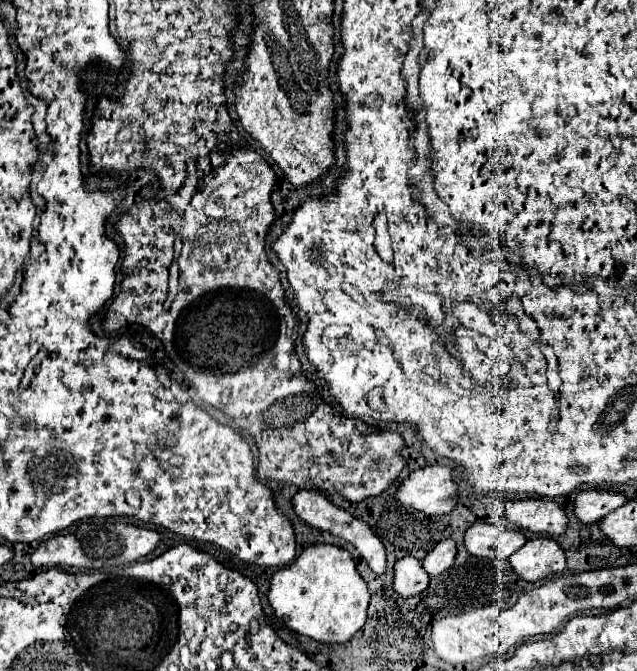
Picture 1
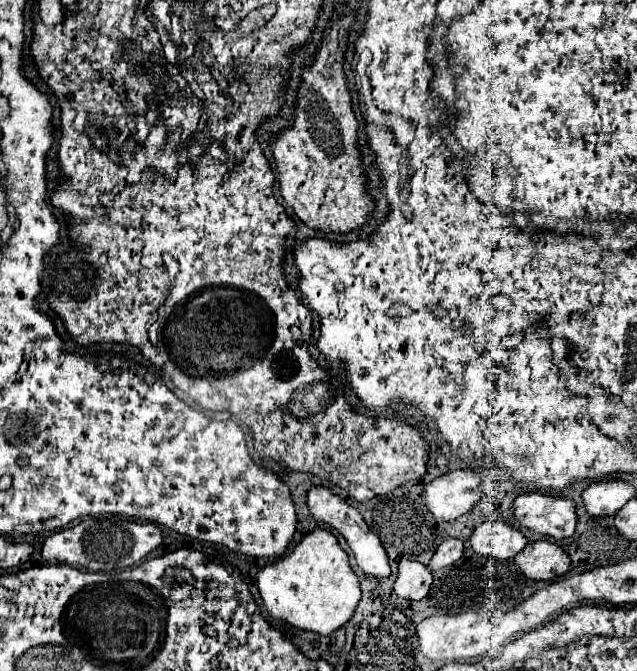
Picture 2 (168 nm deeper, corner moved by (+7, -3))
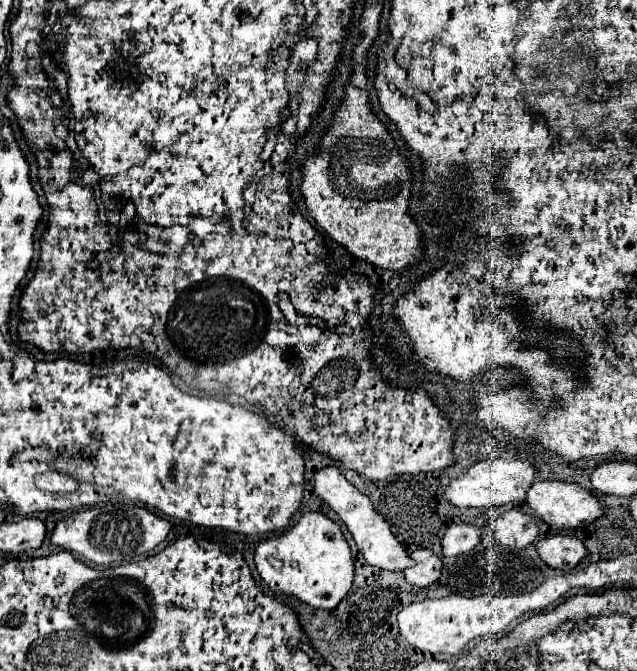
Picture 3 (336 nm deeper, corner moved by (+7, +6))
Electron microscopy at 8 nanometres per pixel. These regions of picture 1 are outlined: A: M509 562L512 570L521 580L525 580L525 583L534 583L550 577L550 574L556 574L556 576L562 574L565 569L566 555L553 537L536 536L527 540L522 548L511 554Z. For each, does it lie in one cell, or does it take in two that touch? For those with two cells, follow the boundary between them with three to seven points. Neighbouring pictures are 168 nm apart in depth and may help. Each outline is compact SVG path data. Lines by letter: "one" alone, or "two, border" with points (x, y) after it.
A: one

